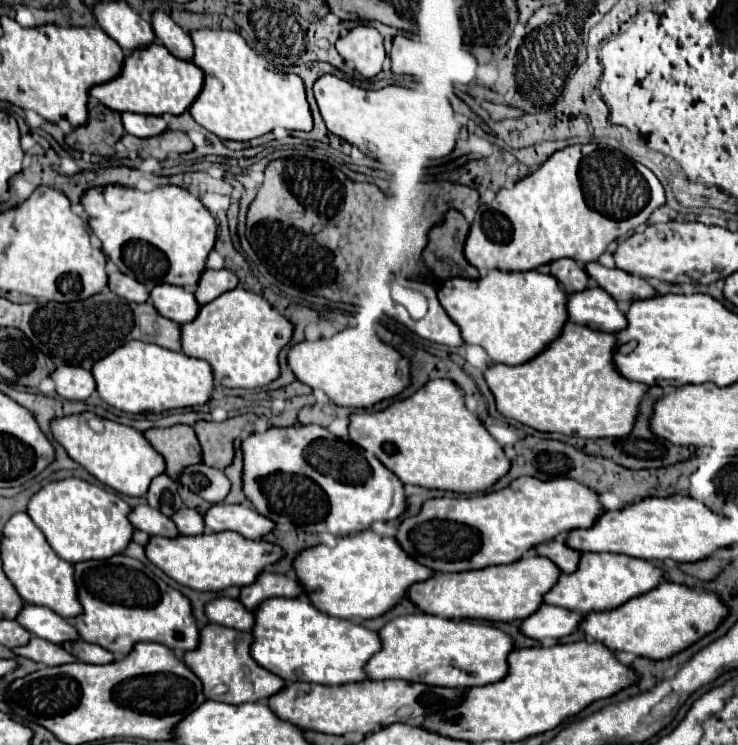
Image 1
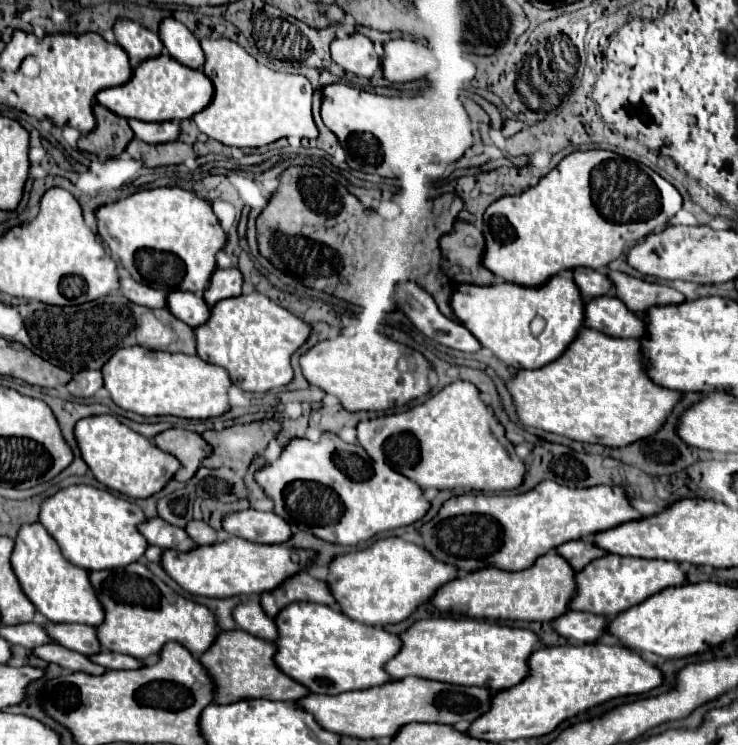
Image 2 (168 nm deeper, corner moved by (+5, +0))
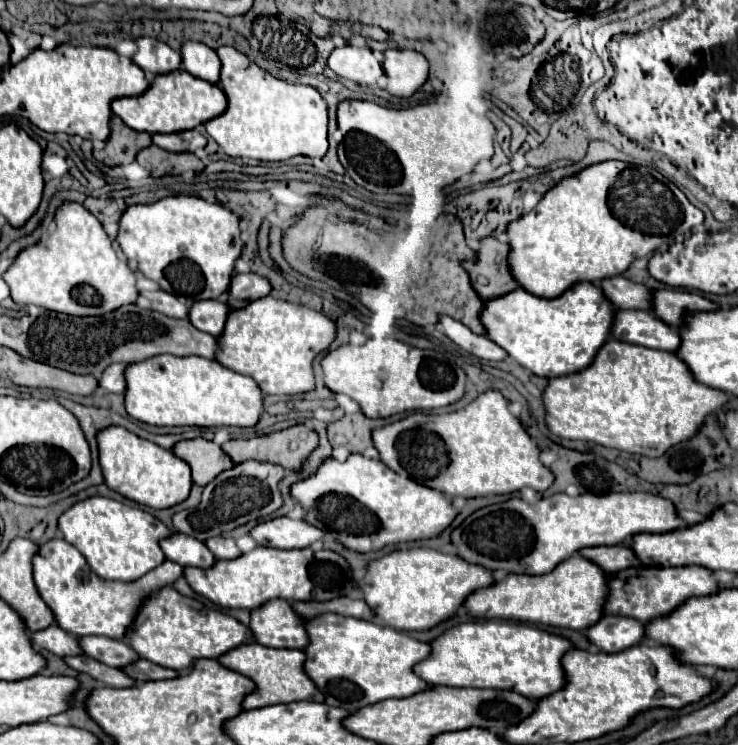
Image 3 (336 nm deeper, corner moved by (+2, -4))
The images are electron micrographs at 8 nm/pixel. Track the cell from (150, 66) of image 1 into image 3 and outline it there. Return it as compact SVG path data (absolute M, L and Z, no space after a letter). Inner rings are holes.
M177 69L171 73L157 75L149 89L137 97L119 97L111 103L115 115L119 115L125 125L135 131L147 133L177 133L197 127L217 115L221 115L227 107L227 97L219 85L211 85L199 77L191 77L191 73Z

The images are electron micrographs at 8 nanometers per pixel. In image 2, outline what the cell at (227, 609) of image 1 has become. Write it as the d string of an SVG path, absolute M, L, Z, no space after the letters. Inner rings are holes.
M254 597L246 603L240 603L234 609L234 619L238 623L240 629L244 629L246 633L266 639L266 641L274 641L276 639L276 623L272 617L268 617L260 605L260 601L256 601Z

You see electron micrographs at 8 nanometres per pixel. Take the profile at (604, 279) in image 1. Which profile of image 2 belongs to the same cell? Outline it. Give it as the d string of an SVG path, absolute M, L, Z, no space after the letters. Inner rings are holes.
M610 271L608 277L616 287L616 297L638 315L646 313L650 307L656 305L676 305L686 301L686 297L680 291L664 283L650 283L618 271Z

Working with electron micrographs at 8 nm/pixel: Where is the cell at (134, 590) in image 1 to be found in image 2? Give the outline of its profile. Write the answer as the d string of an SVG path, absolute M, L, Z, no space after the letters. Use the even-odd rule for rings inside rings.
M142 561L122 569L92 571L90 581L106 609L104 623L96 627L104 651L116 651L146 661L158 657L164 643L178 641L194 657L200 657L218 637L216 615L208 607L172 591L164 581L150 573Z

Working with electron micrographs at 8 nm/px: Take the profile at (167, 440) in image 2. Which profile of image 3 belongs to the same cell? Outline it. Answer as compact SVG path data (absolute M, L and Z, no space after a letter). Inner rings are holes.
M203 437L179 441L173 445L171 451L179 459L189 463L195 485L207 485L215 479L215 475L233 467L231 459L221 451L221 447Z

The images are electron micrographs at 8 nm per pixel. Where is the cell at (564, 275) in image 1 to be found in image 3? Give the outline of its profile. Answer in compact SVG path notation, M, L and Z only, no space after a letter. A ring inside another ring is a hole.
M621 275L603 279L601 291L615 309L649 309L651 307L651 289L647 289L645 285L633 283Z

